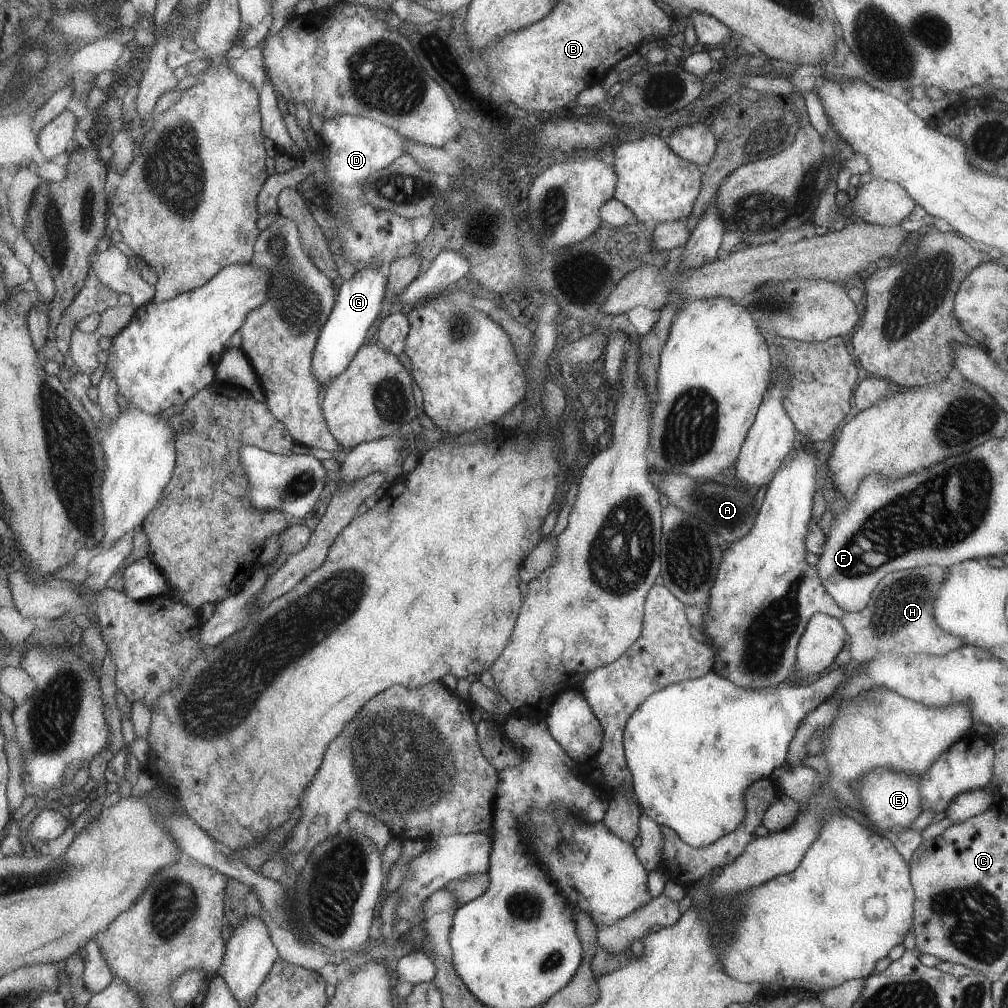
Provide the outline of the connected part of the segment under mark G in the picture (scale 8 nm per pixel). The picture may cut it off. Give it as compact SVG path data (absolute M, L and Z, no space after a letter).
M380 267L356 269L347 280L339 281L338 302L322 326L314 346L311 370L319 386L333 381L350 364L359 346L366 343L365 334L371 323L379 316L386 295L387 277Z

